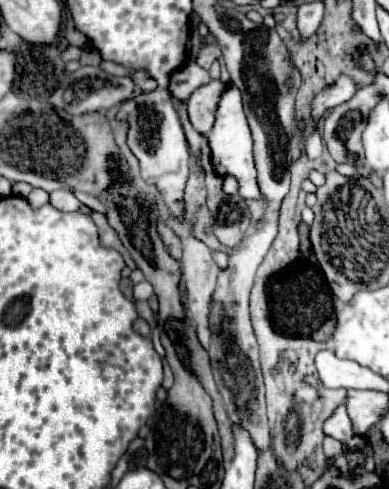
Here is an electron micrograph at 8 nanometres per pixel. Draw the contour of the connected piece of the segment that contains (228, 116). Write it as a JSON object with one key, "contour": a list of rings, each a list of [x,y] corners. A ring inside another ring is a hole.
{"contour":[[[234,85],[226,87],[226,91],[222,93],[222,99],[218,101],[214,127],[204,137],[208,139],[208,147],[212,151],[212,165],[214,165],[216,175],[234,177],[238,181],[238,195],[242,199],[262,199],[258,179],[256,179],[256,167],[254,167],[252,135],[250,135],[250,127],[242,109],[242,91],[238,91],[238,87]]]}

